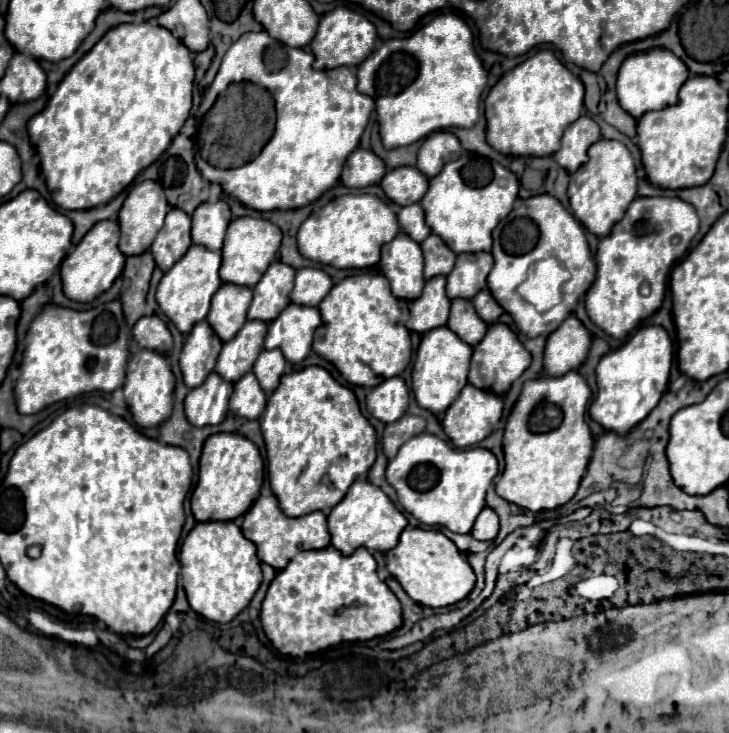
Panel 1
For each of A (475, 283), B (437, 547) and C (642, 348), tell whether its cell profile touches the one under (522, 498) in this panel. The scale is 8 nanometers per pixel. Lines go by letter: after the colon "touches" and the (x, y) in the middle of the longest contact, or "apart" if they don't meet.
A: apart
B: apart
C: touches (588, 407)

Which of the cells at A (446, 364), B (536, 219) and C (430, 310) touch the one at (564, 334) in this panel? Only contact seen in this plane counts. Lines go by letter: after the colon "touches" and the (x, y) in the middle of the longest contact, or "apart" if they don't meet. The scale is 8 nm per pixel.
A: apart
B: touches (559, 325)
C: apart

